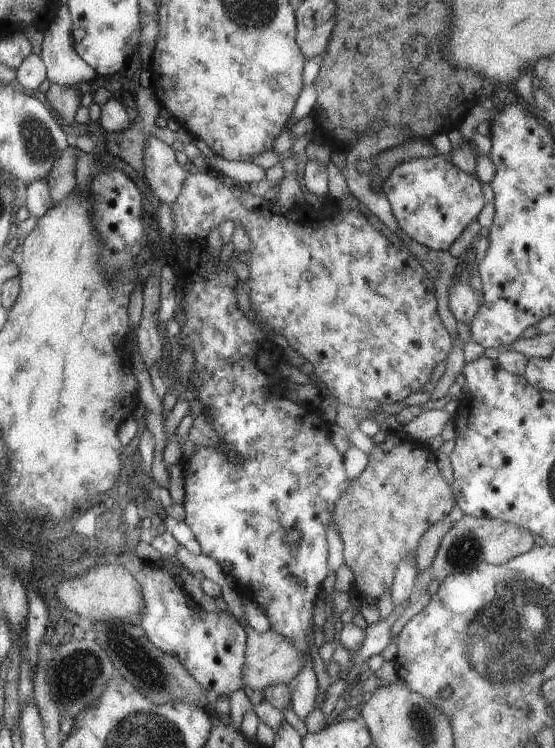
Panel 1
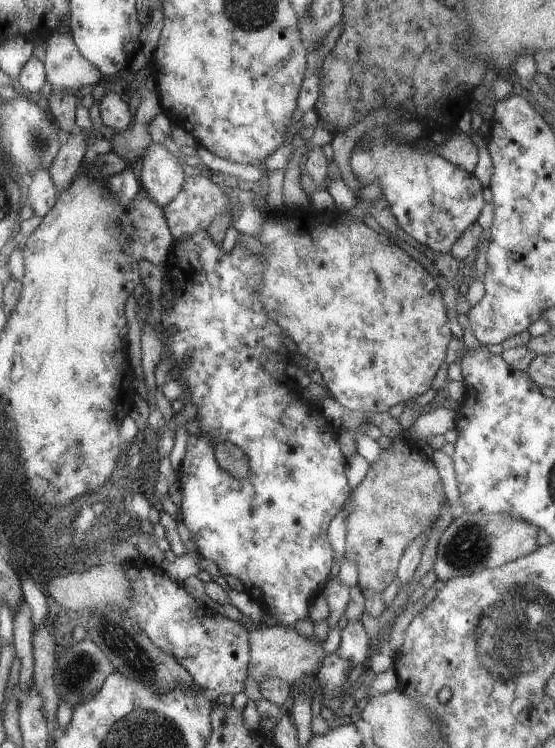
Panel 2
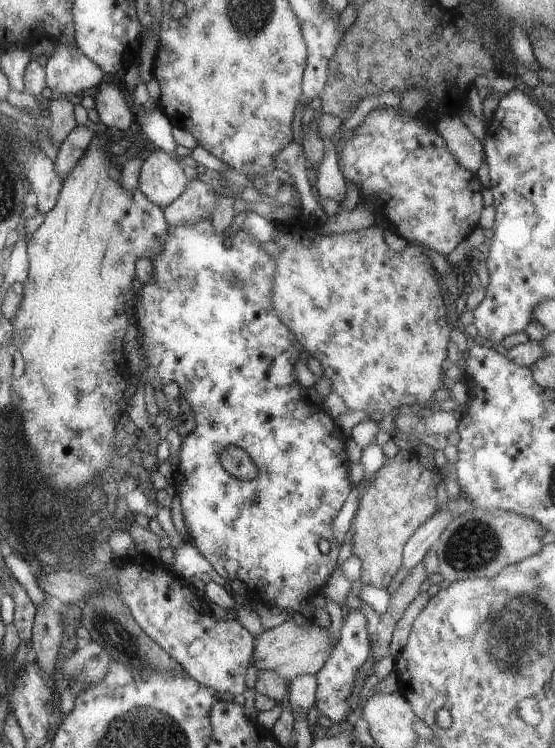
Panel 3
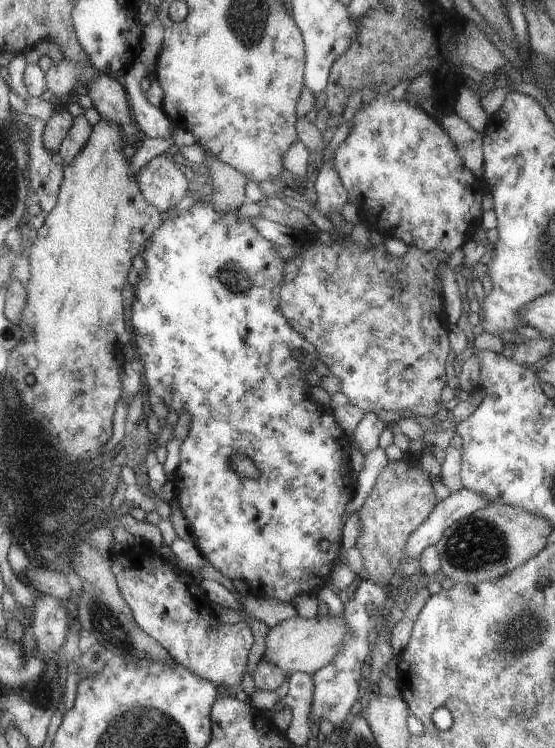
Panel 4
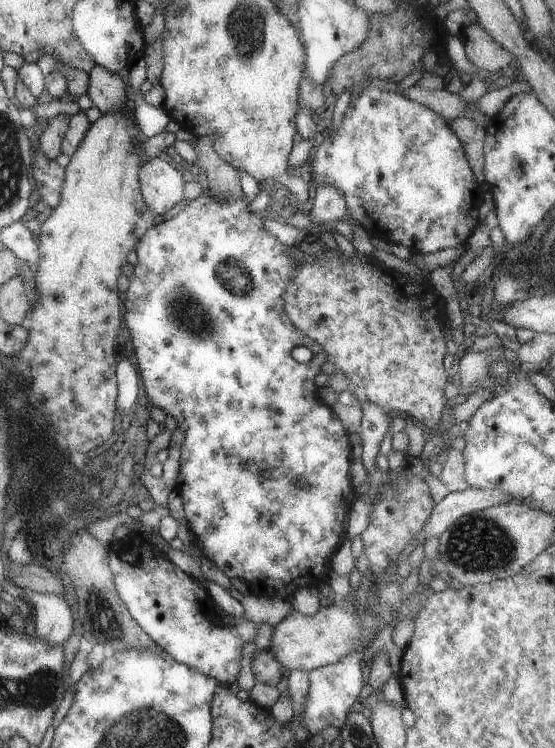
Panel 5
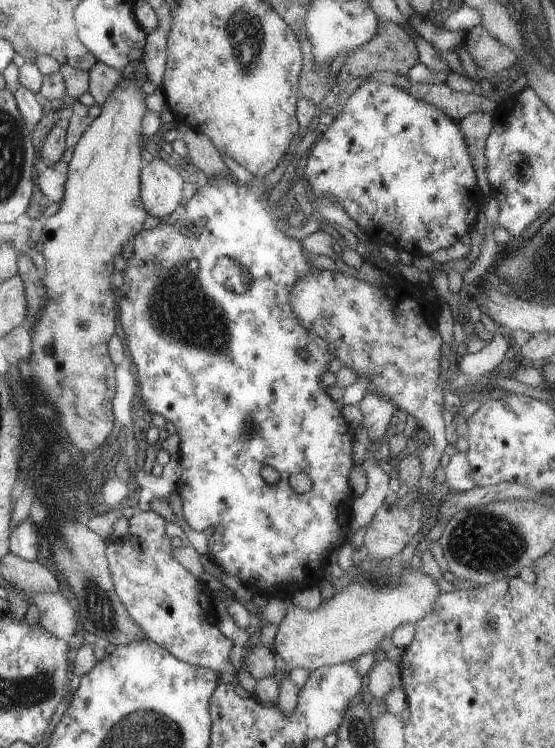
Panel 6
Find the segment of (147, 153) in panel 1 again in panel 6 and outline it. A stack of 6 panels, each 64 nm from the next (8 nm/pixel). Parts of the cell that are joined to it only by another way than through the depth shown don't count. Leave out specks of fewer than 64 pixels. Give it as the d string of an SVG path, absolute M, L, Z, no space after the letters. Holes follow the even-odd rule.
M156 158L144 163L140 171L140 200L145 213L159 219L160 222L174 217L174 210L182 202L183 180L178 172L172 170L165 162Z

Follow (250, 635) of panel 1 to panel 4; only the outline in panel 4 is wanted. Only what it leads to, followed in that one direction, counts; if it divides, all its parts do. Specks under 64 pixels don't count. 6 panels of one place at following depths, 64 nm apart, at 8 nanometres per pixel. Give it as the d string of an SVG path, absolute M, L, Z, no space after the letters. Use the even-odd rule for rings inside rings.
M327 613L326 616L315 615L311 618L295 615L278 622L268 630L261 659L278 666L286 676L295 671L311 675L333 660L347 636L348 626L343 615L334 616Z

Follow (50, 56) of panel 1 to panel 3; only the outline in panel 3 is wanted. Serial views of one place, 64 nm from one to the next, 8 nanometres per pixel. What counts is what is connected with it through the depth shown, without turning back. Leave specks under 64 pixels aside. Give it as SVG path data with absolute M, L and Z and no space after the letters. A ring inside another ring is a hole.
M57 42L53 45L55 52L47 58L44 81L54 94L75 94L101 82L101 69L77 48Z

